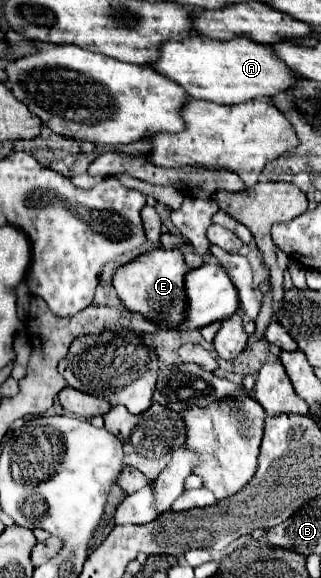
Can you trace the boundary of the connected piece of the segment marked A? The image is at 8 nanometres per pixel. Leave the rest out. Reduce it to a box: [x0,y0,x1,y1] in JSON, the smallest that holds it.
[149,36,295,104]

